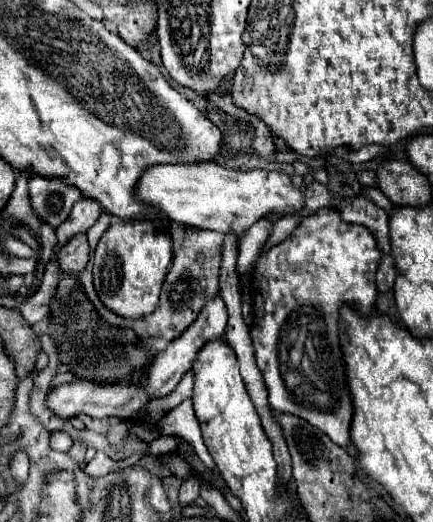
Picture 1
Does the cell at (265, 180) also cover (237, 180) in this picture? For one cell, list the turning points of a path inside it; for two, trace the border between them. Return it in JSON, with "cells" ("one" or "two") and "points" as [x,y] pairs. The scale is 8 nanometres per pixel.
{"cells":"one","points":[[251,186]]}

